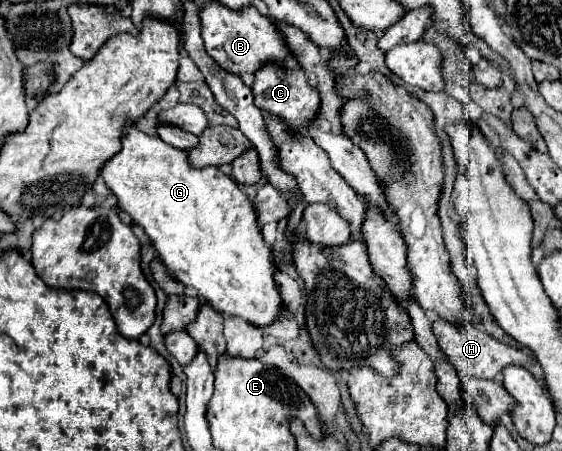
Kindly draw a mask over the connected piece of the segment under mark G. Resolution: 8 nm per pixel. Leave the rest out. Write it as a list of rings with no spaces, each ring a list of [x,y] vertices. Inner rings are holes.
[[[166,121],[156,123],[156,133],[162,141],[156,135],[152,137],[138,131],[134,123],[124,125],[122,149],[102,165],[100,177],[116,197],[118,207],[146,231],[170,275],[174,275],[186,287],[196,289],[216,311],[242,317],[258,327],[272,325],[280,315],[282,297],[274,281],[276,267],[272,263],[270,251],[264,245],[250,199],[238,189],[236,181],[224,175],[218,167],[194,169],[190,161],[186,161],[186,151],[198,145],[196,135],[190,135],[176,125],[166,125]]]

